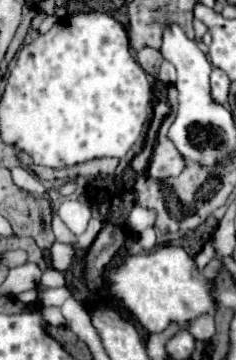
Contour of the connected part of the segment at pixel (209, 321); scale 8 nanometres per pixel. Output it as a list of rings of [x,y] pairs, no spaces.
[[[205,314],[197,320],[193,320],[189,324],[189,332],[197,338],[197,340],[211,340],[213,334],[215,334],[215,322],[213,322],[213,316]]]

